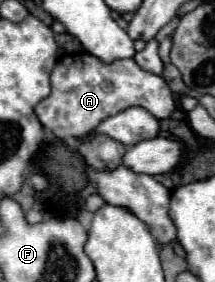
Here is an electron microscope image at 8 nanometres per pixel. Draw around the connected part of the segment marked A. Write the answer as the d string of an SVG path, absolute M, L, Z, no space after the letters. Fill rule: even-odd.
M77 53L63 55L57 61L51 73L51 95L37 103L35 115L55 137L69 141L77 135L89 135L103 119L127 107L145 107L157 115L157 119L167 119L175 111L177 103L165 79L141 69L133 59L115 59L111 63L103 63L89 53Z

